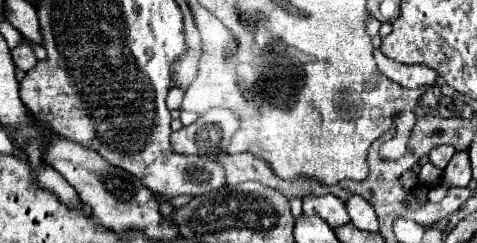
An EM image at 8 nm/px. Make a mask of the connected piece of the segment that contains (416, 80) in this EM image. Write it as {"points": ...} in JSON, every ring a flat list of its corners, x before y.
{"points":[[379,49,373,51,375,55,375,61,377,61,377,67,379,71,383,71,383,75,387,75,391,81,397,81,401,83,403,87,429,87,429,85,435,85,437,81,437,73,429,67,423,67,423,65,401,65,397,61,389,61]]}

